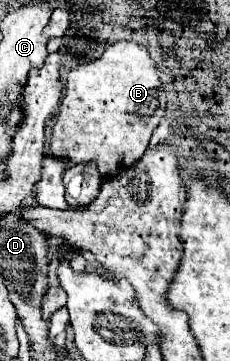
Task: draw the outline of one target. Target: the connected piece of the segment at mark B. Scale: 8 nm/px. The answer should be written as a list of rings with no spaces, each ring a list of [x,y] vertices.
[[[117,40],[101,58],[81,64],[67,74],[67,90],[49,148],[51,152],[65,150],[67,158],[59,158],[59,162],[67,162],[69,168],[97,160],[99,174],[115,178],[115,174],[121,174],[121,170],[127,170],[143,156],[165,108],[167,94],[147,46],[133,40]]]

